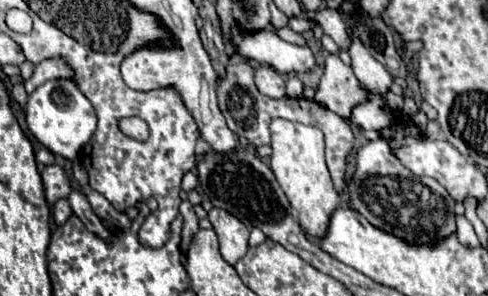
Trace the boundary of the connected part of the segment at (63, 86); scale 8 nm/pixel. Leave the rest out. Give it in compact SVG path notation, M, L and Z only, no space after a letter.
M49 80L41 84L33 94L29 94L27 106L27 126L33 136L45 144L55 156L77 158L79 150L89 142L97 128L97 116L91 102L81 94L73 80Z

